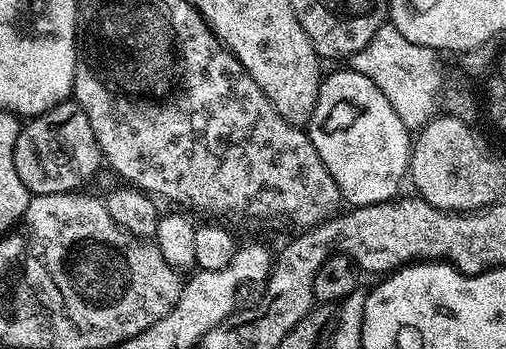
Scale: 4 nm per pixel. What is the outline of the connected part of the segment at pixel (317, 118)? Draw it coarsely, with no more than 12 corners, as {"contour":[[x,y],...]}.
{"contour":[[369,77],[320,82],[305,130],[351,207],[390,203],[409,128]]}

